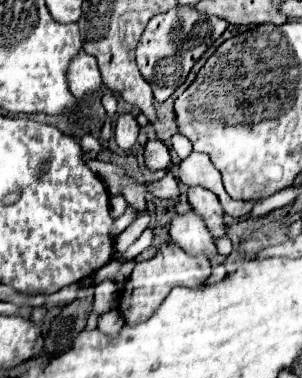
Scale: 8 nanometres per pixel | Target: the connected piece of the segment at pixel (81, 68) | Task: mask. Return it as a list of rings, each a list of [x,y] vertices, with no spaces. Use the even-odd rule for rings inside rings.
[[[80,50],[80,56],[72,60],[68,66],[68,86],[76,98],[84,98],[90,92],[98,92],[102,86],[102,78],[96,66],[96,60]]]

